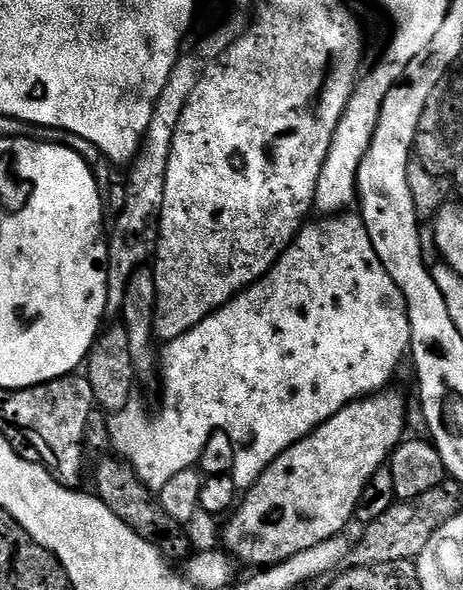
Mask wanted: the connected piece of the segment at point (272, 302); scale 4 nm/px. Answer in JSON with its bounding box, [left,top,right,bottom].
[110,218,410,493]

